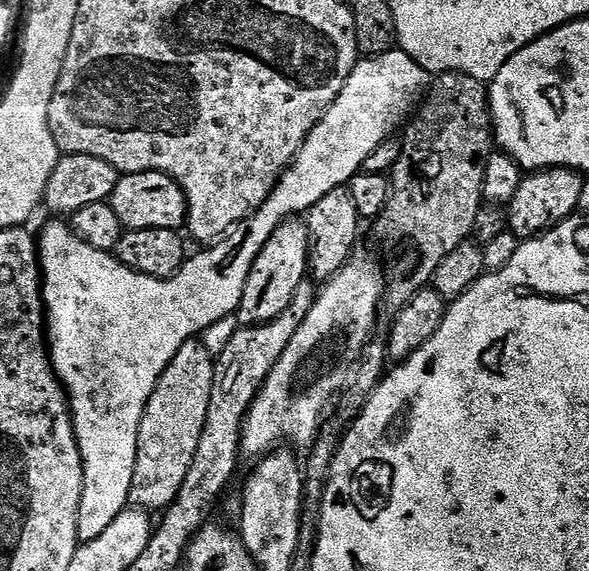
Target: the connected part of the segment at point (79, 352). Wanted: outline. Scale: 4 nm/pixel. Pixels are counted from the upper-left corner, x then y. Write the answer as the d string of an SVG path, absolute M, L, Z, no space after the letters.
M396 47L391 52L383 53L379 57L360 60L354 71L351 72L351 78L345 83L341 95L331 104L331 110L319 120L317 127L307 136L307 142L299 148L299 154L295 156L290 168L283 173L282 180L275 185L275 190L271 193L267 202L248 221L242 221L236 229L232 229L222 241L199 251L203 253L197 254L196 257L188 256L174 277L164 279L138 273L136 269L123 265L114 253L97 251L95 247L89 247L76 235L70 224L63 219L51 219L55 221L49 222L44 227L43 234L41 232L38 234L39 267L43 271L43 307L45 310L47 339L51 351L51 366L55 368L55 374L59 376L59 382L67 390L67 399L71 402L71 420L75 422L75 438L79 440L79 450L83 456L83 494L81 495L81 507L79 508L80 542L86 543L97 539L97 535L101 535L101 531L105 531L105 527L109 527L109 523L113 523L113 519L117 519L117 515L121 515L123 510L128 508L127 496L133 483L133 467L137 463L137 443L139 442L141 419L145 415L147 404L161 379L161 375L167 370L169 363L177 355L177 351L181 351L184 343L203 335L211 325L232 316L238 310L245 291L245 283L249 279L257 255L261 255L261 251L267 246L271 237L275 236L283 222L292 220L296 215L306 214L318 201L325 199L325 195L329 195L329 191L346 186L351 178L363 169L365 159L369 159L369 155L373 155L375 148L383 141L388 140L394 134L391 132L399 124L402 126L416 112L417 106L424 100L428 89L428 70L421 68L419 62L414 61L408 53L403 52L402 48Z

